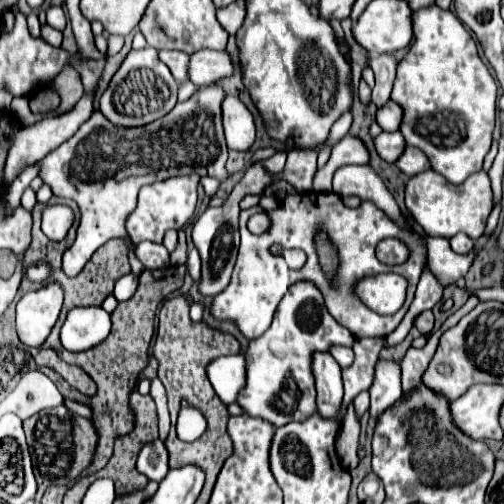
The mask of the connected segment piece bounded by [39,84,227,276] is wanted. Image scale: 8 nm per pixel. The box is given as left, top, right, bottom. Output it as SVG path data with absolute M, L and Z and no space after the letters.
M219 84L199 88L187 102L177 102L177 106L157 122L151 122L141 128L115 128L99 110L93 112L93 116L57 150L53 150L47 158L41 160L41 178L45 184L51 186L53 194L59 198L71 198L77 202L81 210L81 219L76 231L76 238L72 246L63 254L63 272L67 276L77 276L91 254L103 246L111 238L125 238L129 242L129 262L131 272L139 276L143 272L141 262L137 262L137 256L133 254L135 244L127 238L125 222L129 214L137 206L137 194L141 186L153 184L157 180L167 180L173 176L187 176L187 174L199 174L199 176L213 176L217 180L227 178L225 162L227 162L227 144L223 136L221 126L221 102L225 98L225 90Z

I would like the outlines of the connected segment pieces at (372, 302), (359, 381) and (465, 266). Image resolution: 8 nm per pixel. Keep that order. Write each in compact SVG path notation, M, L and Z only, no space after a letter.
M377 274L357 282L357 296L375 312L393 314L405 302L405 278L399 274Z
M361 338L355 340L353 352L355 352L355 362L343 370L343 388L345 388L345 398L343 398L343 408L341 408L341 418L347 410L347 404L363 390L369 390L373 384L373 374L375 374L375 364L379 358L379 352L383 348L383 338Z
M492 234L482 236L475 242L475 246L467 254L455 254L449 246L449 240L445 238L431 238L427 236L427 266L431 272L435 272L435 278L441 286L451 286L459 278L467 274L471 268L477 252L485 246Z

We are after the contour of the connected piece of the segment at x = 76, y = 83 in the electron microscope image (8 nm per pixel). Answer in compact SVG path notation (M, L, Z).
M65 66L53 80L51 80L51 86L55 86L55 90L59 92L61 96L61 106L57 108L59 114L71 110L77 100L81 98L83 94L83 86L81 86L81 80L79 80L79 74L71 68L71 66Z

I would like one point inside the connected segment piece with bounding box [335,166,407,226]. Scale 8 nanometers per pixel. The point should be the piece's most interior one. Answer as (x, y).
(361, 181)

